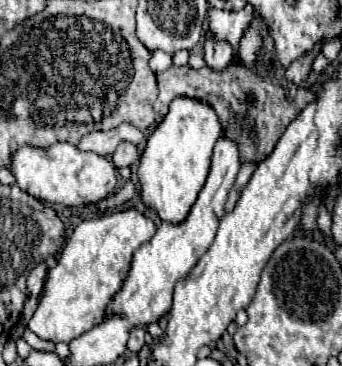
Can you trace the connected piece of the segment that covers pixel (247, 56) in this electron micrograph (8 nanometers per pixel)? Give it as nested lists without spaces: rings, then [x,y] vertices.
[[[259,19],[253,21],[253,25],[249,25],[249,29],[245,31],[237,53],[239,53],[239,59],[245,61],[245,65],[257,63],[259,53],[261,53],[261,23],[259,23]]]

